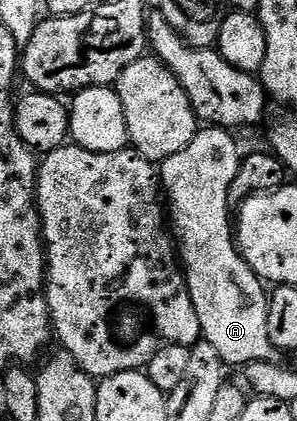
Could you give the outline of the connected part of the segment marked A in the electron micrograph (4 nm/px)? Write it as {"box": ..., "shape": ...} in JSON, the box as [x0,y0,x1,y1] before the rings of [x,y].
{"box":[160,126,275,368],"shape":[[[206,126],[199,129],[192,144],[170,157],[160,166],[160,184],[166,199],[170,228],[186,276],[186,287],[192,298],[197,319],[200,320],[203,341],[212,345],[222,362],[229,367],[244,368],[253,362],[265,362],[275,353],[274,345],[266,335],[264,313],[264,284],[258,274],[242,258],[234,237],[234,224],[230,205],[232,181],[242,163],[242,151],[225,127]]]}

